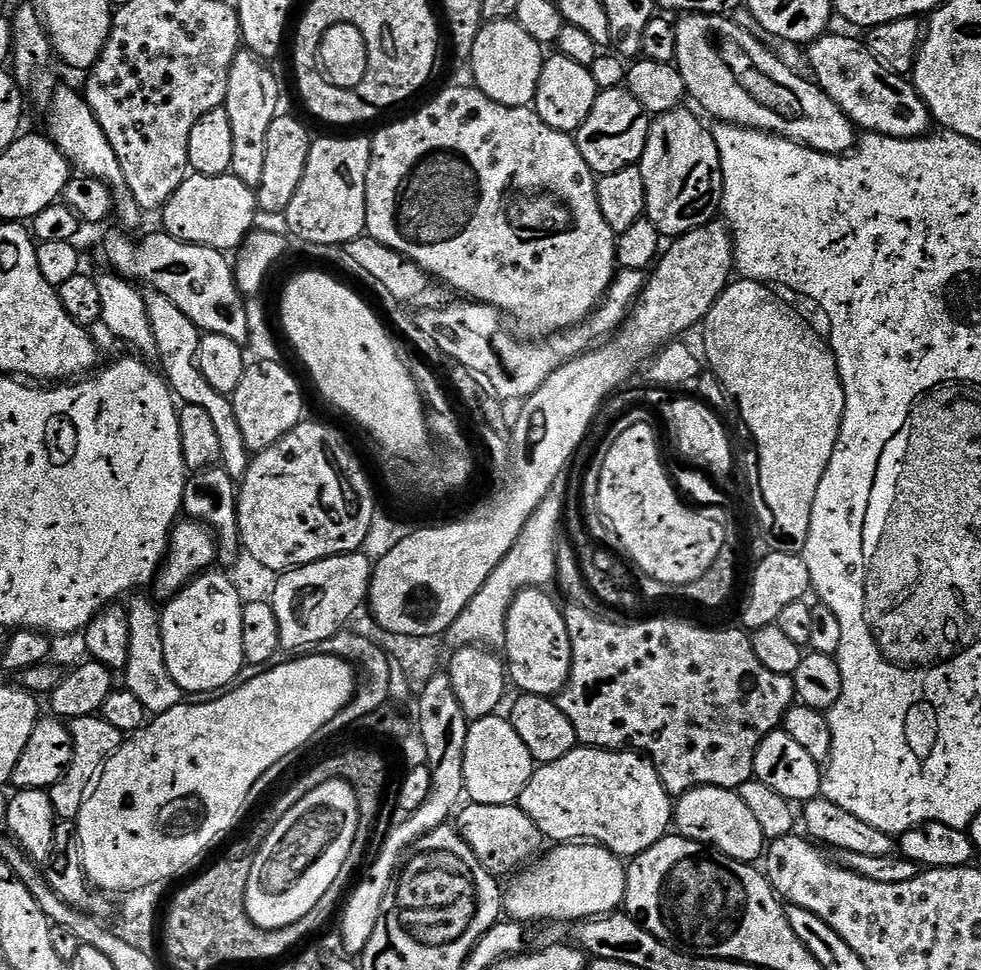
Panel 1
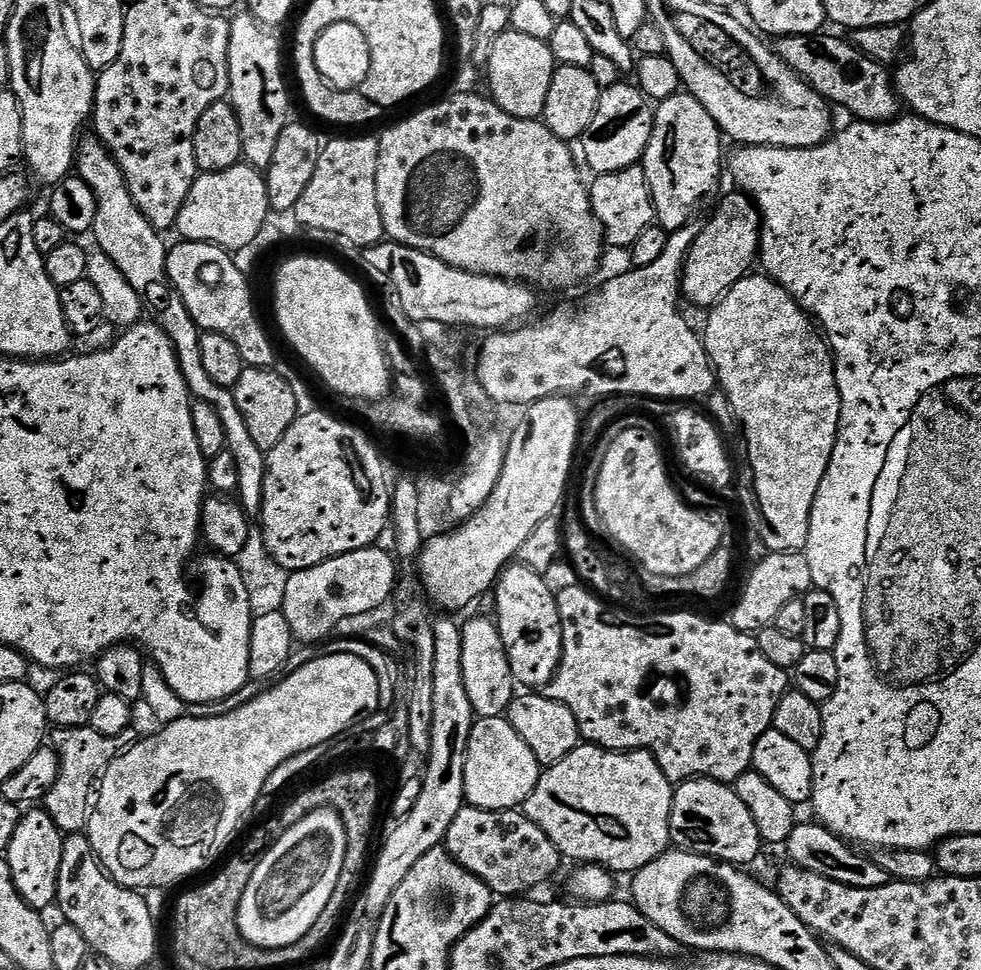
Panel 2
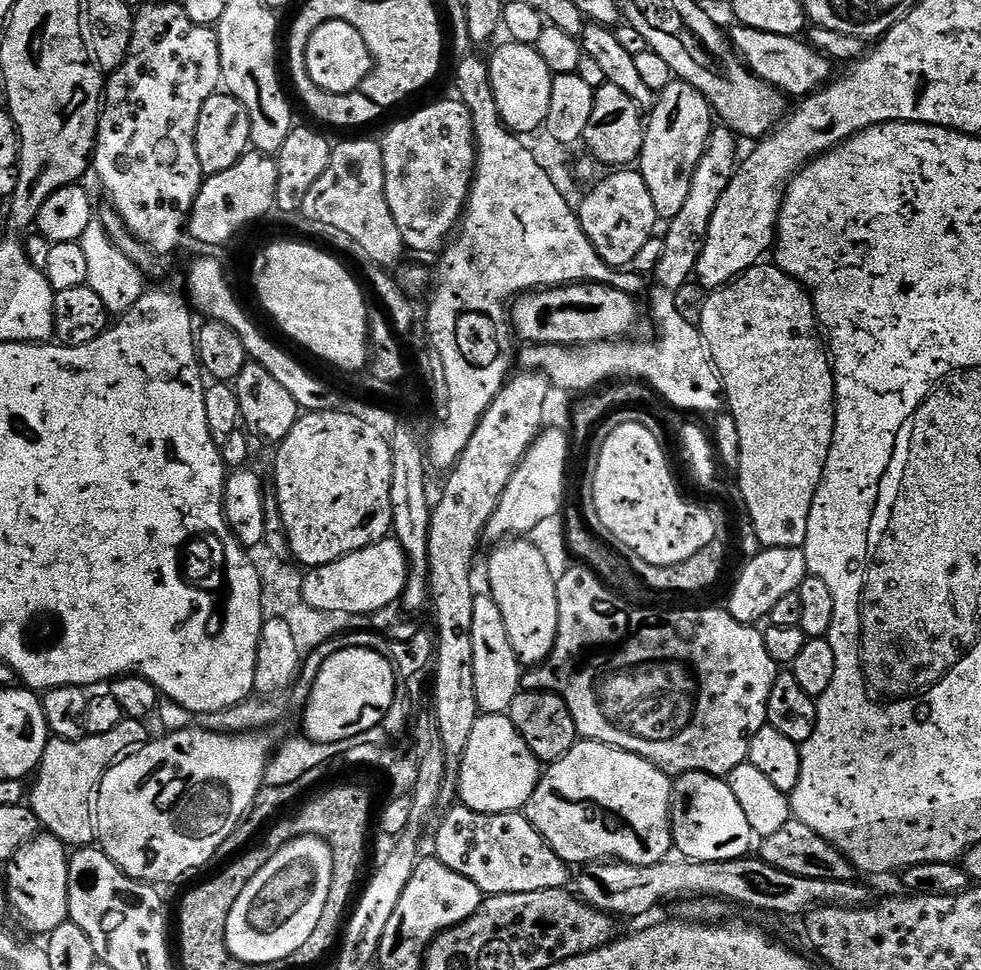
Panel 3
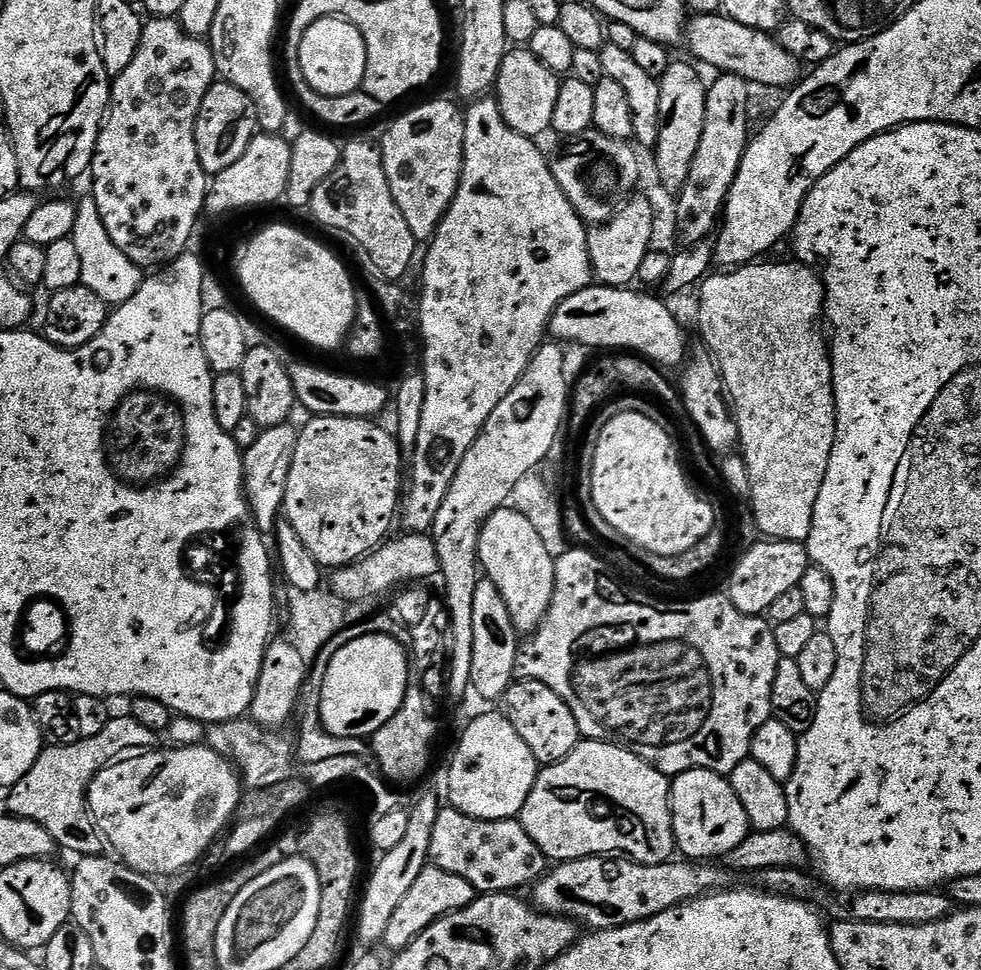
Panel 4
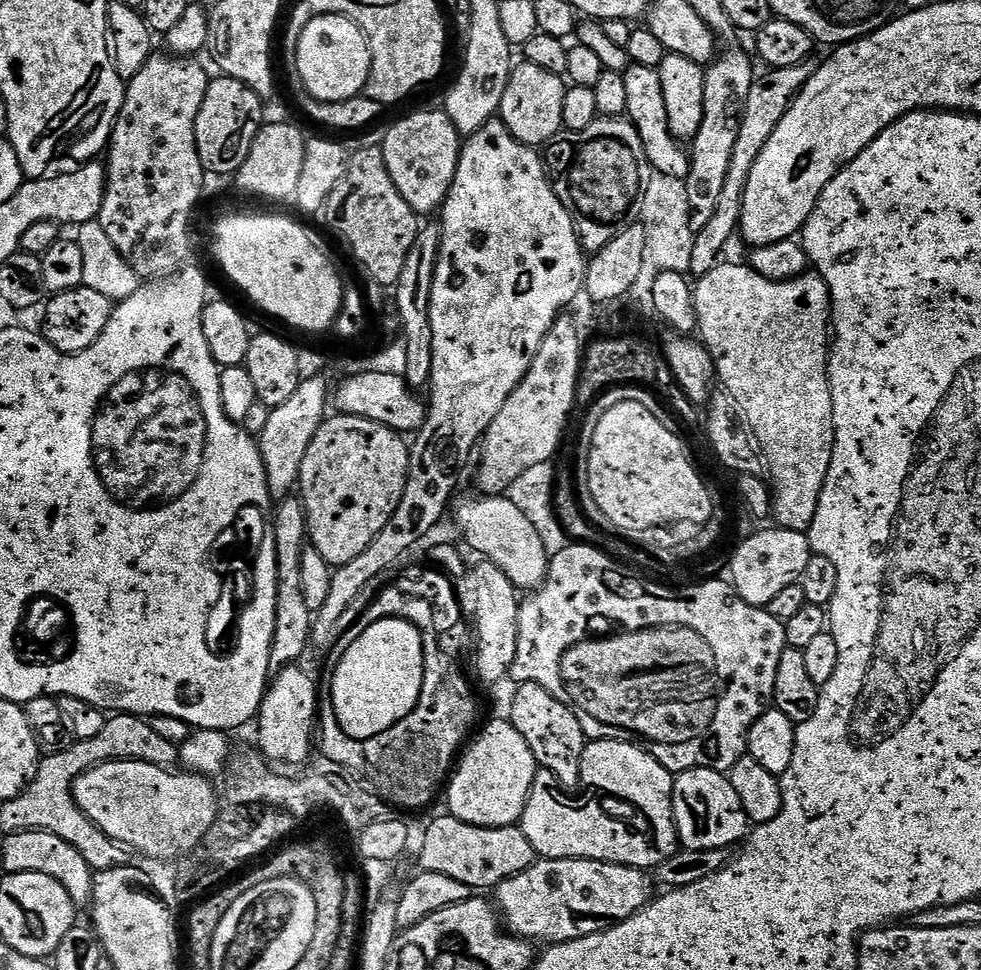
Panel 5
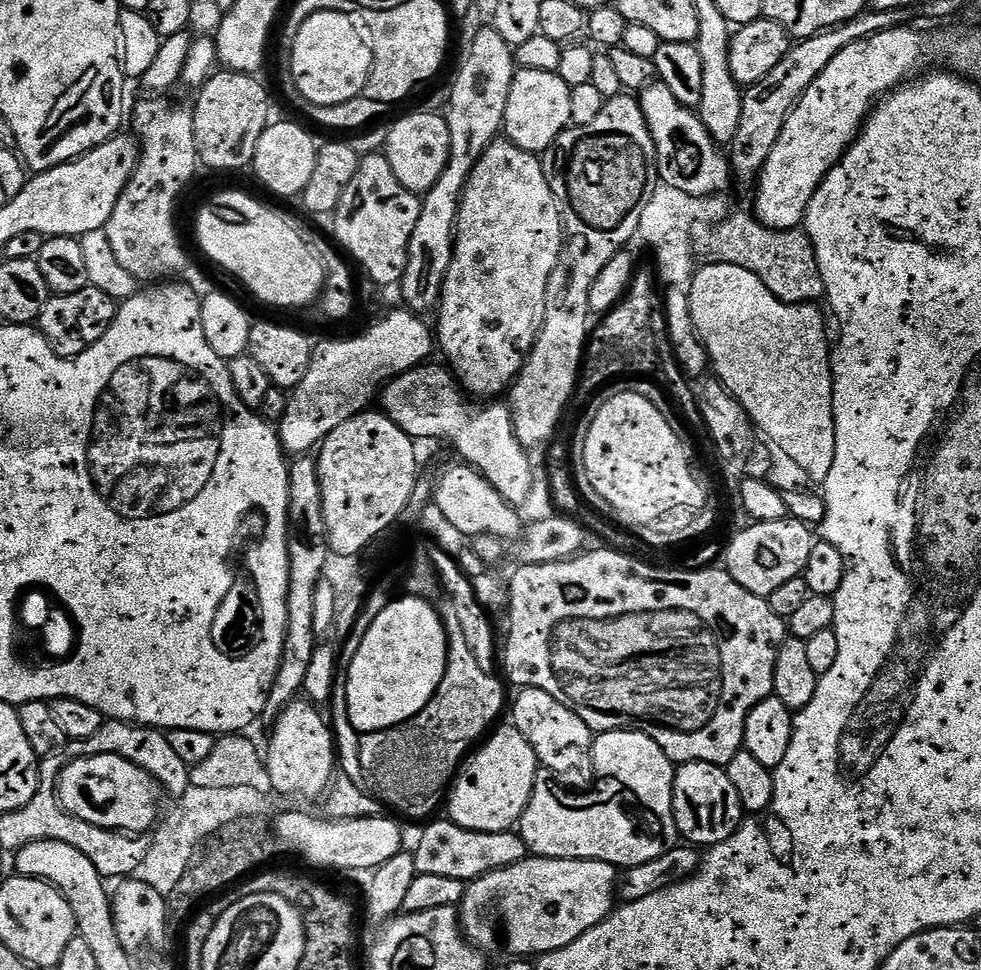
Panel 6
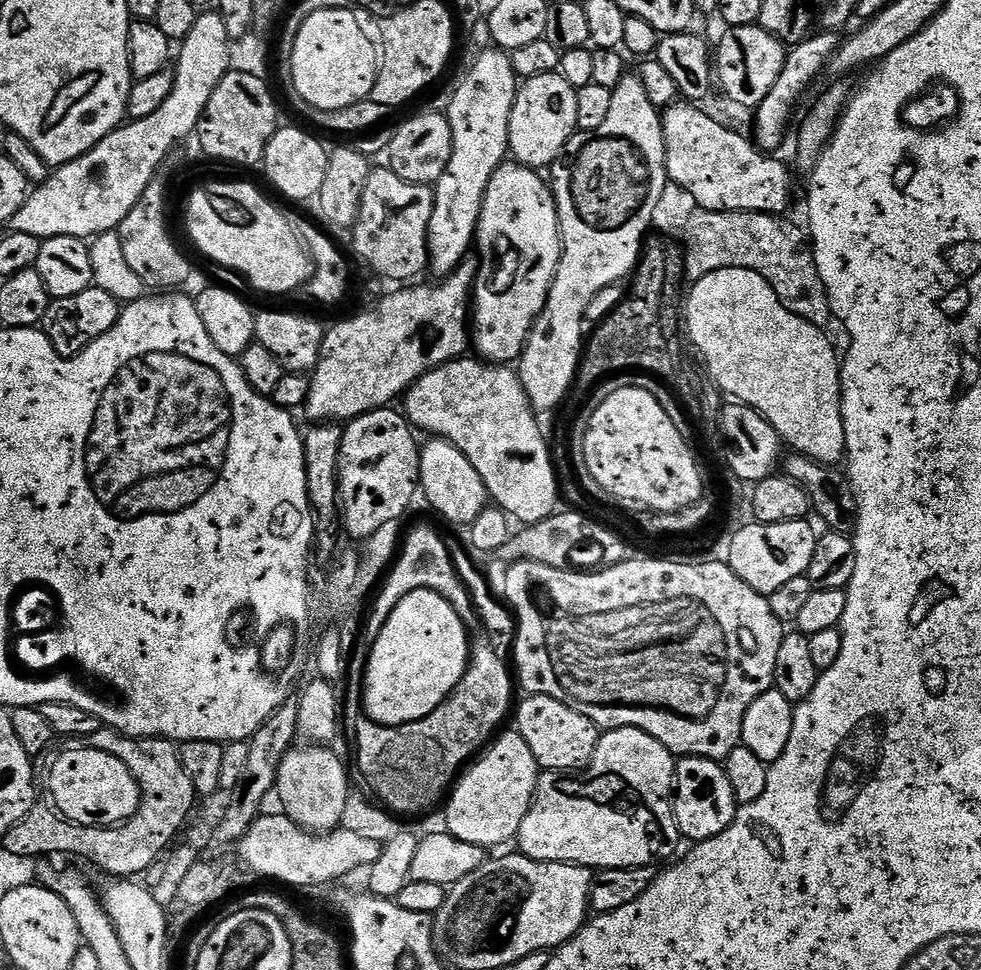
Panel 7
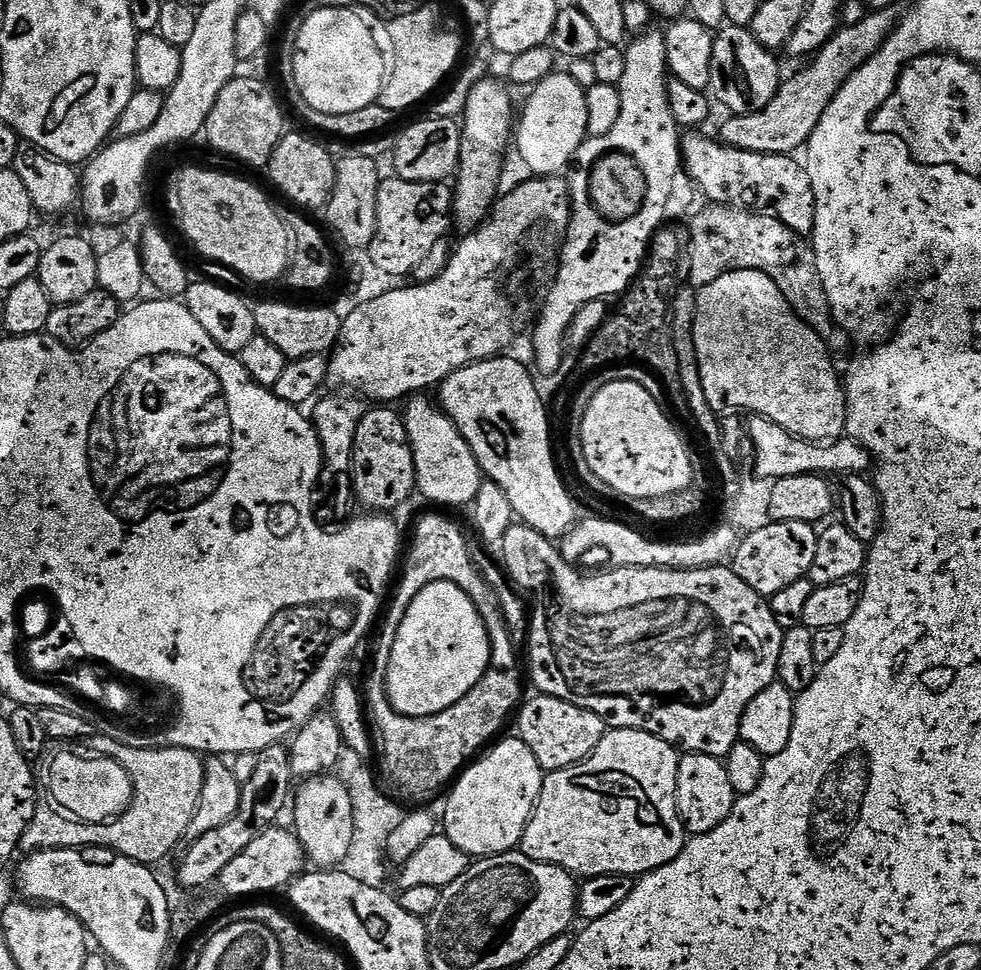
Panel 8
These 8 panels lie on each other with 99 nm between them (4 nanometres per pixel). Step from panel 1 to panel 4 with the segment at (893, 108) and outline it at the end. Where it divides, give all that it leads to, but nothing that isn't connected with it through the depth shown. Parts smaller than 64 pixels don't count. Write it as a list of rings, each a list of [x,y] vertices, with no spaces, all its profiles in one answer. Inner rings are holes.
[[[706,12],[693,15],[686,24],[687,44],[702,63],[717,68],[717,73],[740,76],[752,86],[761,84],[764,88],[788,90],[802,76],[800,61],[786,52],[775,35],[742,26],[742,22],[734,22],[723,14]]]

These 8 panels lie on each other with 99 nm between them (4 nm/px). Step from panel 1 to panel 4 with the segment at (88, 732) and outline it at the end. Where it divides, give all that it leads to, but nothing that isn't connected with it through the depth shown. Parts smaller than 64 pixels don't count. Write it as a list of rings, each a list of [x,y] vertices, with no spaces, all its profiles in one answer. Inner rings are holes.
[[[130,714],[113,715],[106,727],[94,734],[94,738],[81,738],[72,744],[53,744],[41,751],[40,757],[30,766],[30,770],[11,788],[7,789],[7,811],[18,818],[38,822],[50,838],[68,852],[76,852],[77,857],[98,856],[105,851],[106,841],[100,835],[88,806],[88,787],[100,773],[101,768],[115,764],[133,754],[151,752],[157,747],[157,733],[152,732],[142,722]]]

